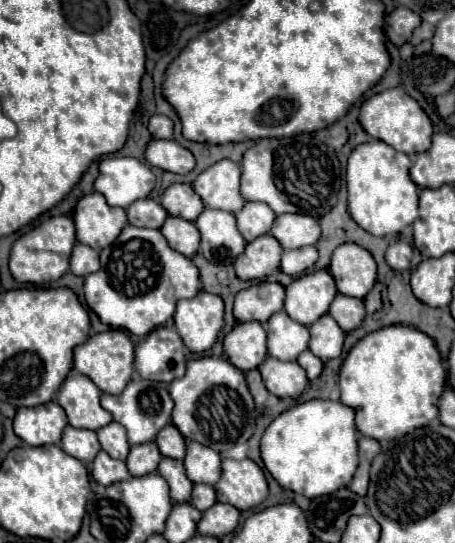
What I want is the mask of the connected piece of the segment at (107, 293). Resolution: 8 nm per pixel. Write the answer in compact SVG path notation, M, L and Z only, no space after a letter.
M126 225L120 237L132 239L126 243L112 243L100 251L102 269L86 277L84 299L104 325L144 337L174 315L180 297L192 297L200 291L200 275L188 257L168 247L158 229Z

